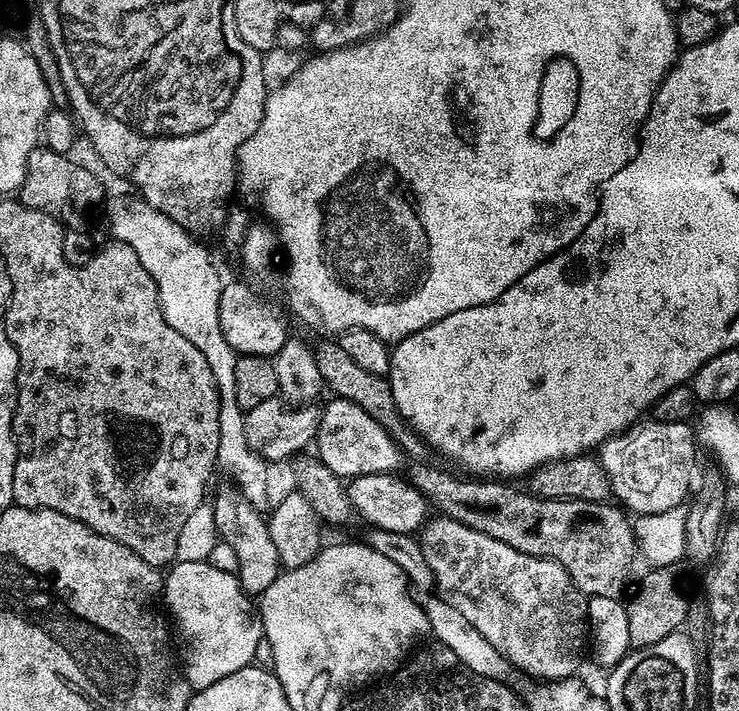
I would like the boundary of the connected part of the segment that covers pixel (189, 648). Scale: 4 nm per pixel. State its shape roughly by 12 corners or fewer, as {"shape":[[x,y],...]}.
{"shape":[[176,560],[162,600],[194,690],[249,667],[264,623],[235,572]]}

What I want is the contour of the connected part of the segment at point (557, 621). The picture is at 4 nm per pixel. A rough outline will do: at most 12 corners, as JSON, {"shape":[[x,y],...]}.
{"shape":[[441,514],[437,596],[544,682],[575,677],[588,601],[554,560]]}

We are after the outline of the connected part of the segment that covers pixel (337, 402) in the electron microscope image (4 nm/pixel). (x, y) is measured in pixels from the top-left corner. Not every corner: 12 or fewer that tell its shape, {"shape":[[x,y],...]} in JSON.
{"shape":[[354,402],[323,405],[314,452],[334,475],[399,473],[390,434]]}

